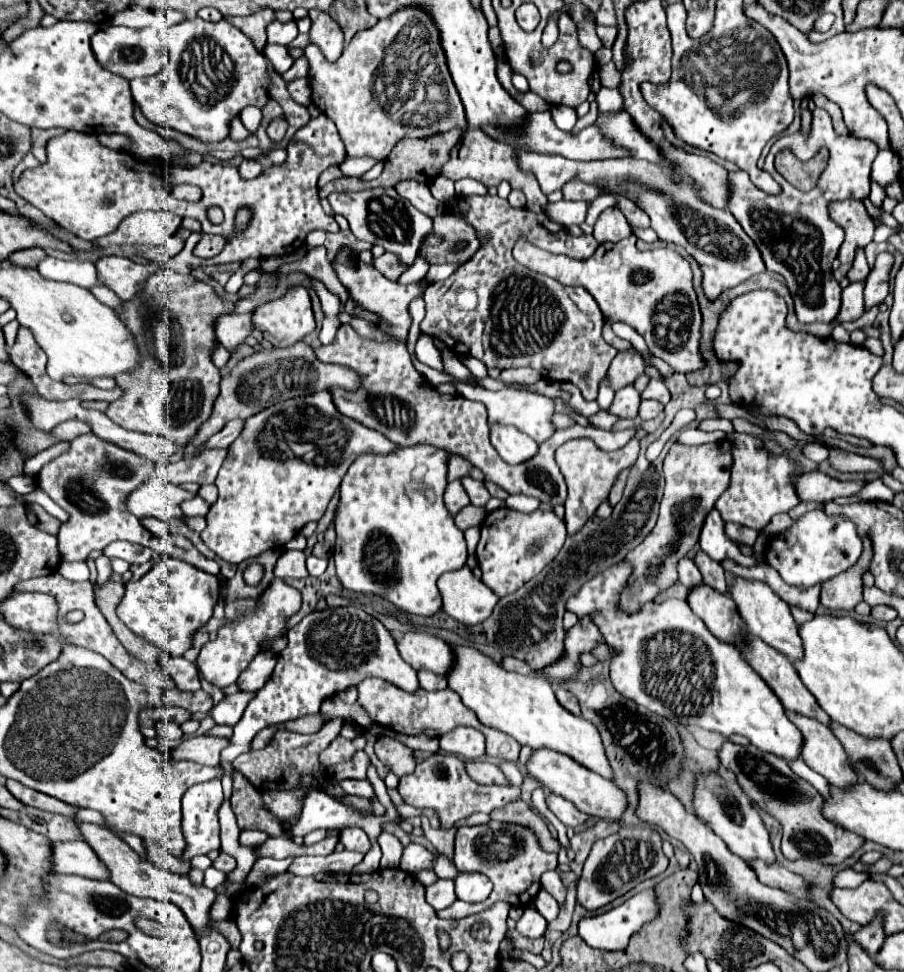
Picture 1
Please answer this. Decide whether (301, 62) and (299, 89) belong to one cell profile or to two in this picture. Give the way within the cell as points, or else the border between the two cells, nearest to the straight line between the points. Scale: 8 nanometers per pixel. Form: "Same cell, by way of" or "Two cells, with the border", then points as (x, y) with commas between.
Two cells, with the border (287, 83), (290, 83), (291, 81), (296, 81), (300, 78), (308, 78)

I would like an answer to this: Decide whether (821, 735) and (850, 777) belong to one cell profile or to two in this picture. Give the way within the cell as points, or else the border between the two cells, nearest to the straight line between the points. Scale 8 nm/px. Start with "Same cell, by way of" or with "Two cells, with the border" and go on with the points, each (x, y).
Same cell, by way of (828, 757)

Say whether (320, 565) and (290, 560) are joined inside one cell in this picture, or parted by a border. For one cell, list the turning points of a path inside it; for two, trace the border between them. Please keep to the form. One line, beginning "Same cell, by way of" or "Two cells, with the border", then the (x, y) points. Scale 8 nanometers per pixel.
Two cells, with the border (306, 557), (306, 566), (307, 571), (309, 572), (309, 576)

